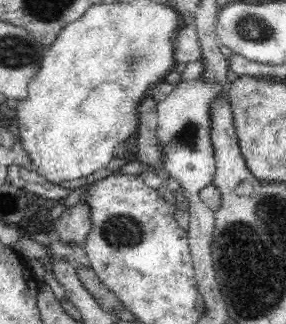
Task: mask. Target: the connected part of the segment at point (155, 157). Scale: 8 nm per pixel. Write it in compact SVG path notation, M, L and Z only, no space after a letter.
M148 94L138 107L139 125L138 142L136 148L138 153L136 160L154 168L163 168L162 153L156 141L156 114L157 102L152 95Z

